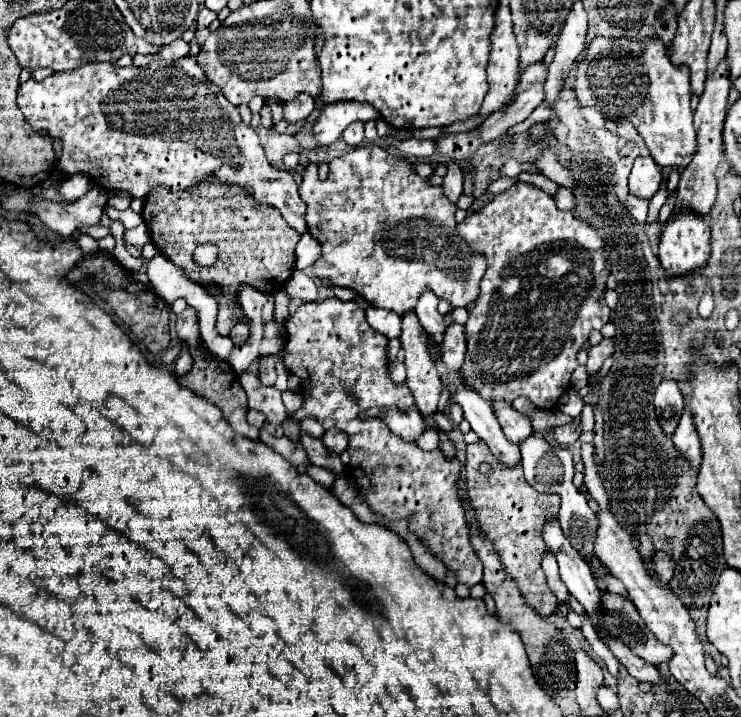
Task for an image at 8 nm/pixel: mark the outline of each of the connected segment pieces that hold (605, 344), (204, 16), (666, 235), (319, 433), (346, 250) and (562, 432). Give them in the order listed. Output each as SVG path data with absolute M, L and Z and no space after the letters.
M603 339L599 345L591 347L587 353L589 353L589 359L587 359L585 367L587 367L589 375L595 375L601 369L603 361L613 353L613 341L611 339Z
M206 7L201 9L197 18L197 31L208 28L209 25L217 19L217 14Z
M673 211L663 225L659 239L659 261L669 275L685 275L703 267L709 259L709 225L707 219L697 219L689 211Z
M307 417L307 419L303 419L301 421L301 431L305 431L305 433L309 433L311 437L315 437L315 439L321 439L323 437L323 427L317 423L317 421L313 421L311 417Z
M365 145L331 161L325 181L317 177L317 165L309 163L299 195L307 203L309 233L323 247L323 257L315 263L317 277L327 277L333 285L353 289L361 293L369 305L395 311L397 315L415 309L417 297L425 287L447 299L453 309L469 307L475 301L479 281L485 273L485 259L483 255L473 255L461 241L455 229L455 203L443 195L441 187L427 185L427 181L413 171L413 161L391 155L379 145Z
M575 419L573 425L563 425L563 427L557 427L553 431L555 435L555 441L561 445L561 447L567 447L571 443L575 443L581 435L581 427L579 427L579 419Z

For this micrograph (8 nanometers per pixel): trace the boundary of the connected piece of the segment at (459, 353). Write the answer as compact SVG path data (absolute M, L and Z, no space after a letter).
M449 325L443 333L441 341L441 359L447 365L447 369L459 371L465 355L465 335L463 335L463 325Z

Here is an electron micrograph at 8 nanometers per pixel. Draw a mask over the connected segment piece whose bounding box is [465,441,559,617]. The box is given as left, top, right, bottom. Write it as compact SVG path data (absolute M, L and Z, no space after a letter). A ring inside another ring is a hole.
M481 441L475 445L467 445L467 467L465 477L469 485L469 497L473 501L479 525L483 529L483 535L489 543L493 543L495 551L499 553L499 559L503 563L505 573L517 583L521 595L525 595L525 601L541 615L547 617L553 613L557 597L549 591L545 575L541 571L541 555L547 549L541 527L543 521L549 515L557 515L559 497L557 495L545 495L537 493L525 479L521 467L515 467L515 471L503 467L489 451L489 447ZM489 463L493 465L491 477L483 477L477 471L477 465Z

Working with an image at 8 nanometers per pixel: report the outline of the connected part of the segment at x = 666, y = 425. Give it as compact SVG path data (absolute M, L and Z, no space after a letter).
M663 379L661 385L655 389L655 411L665 435L673 437L673 431L677 429L683 415L683 395L677 387L677 381Z

